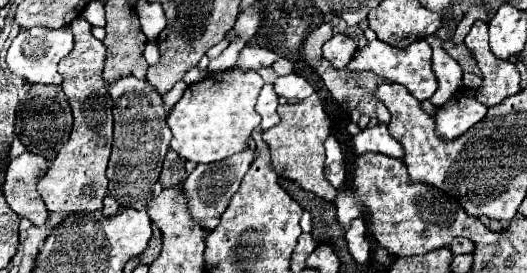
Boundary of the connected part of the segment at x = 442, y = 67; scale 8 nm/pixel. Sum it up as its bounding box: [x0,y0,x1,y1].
[424,36,462,108]

